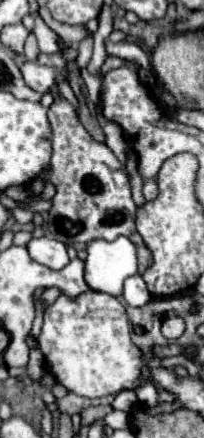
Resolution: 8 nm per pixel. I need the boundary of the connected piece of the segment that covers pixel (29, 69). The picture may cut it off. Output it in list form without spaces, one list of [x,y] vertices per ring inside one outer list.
[[[26,61],[26,63],[22,63],[20,71],[24,75],[26,85],[38,93],[48,93],[54,85],[54,75],[56,75],[54,67],[46,67],[46,65]]]

